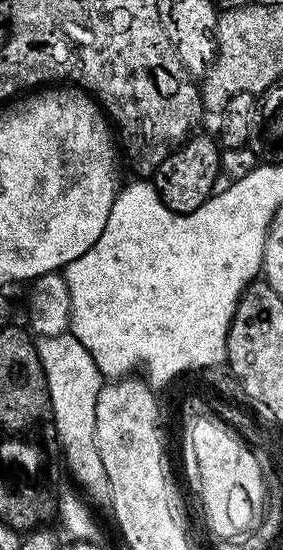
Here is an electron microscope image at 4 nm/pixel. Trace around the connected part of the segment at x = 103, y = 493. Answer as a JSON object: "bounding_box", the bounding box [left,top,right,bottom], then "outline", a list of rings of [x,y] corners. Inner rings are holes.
{"bounding_box":[37,334,112,509],"outline":[[[72,334],[44,336],[37,341],[40,362],[48,378],[48,394],[54,411],[53,426],[60,452],[66,455],[70,476],[75,480],[81,495],[95,509],[112,509],[112,486],[104,462],[100,462],[100,446],[96,446],[96,400],[102,389],[104,377],[92,362],[92,354]]]}

